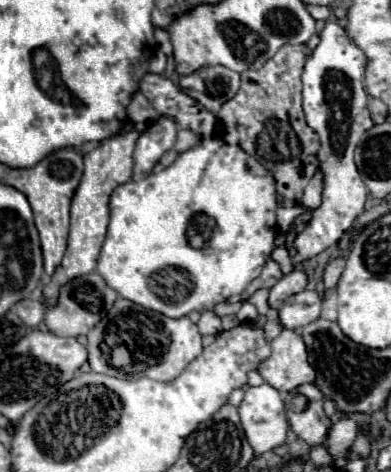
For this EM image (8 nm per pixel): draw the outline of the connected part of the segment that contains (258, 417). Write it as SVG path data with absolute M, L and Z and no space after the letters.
M269 384L247 388L237 410L247 442L255 454L263 454L285 442L289 424L279 390Z

